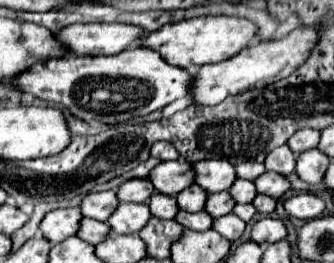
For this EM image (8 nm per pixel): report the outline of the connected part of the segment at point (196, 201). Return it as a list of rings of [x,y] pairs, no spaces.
[[[192,184],[190,188],[182,190],[176,196],[180,210],[186,210],[186,212],[200,212],[200,210],[204,210],[206,198],[208,198],[208,194],[198,184]]]

